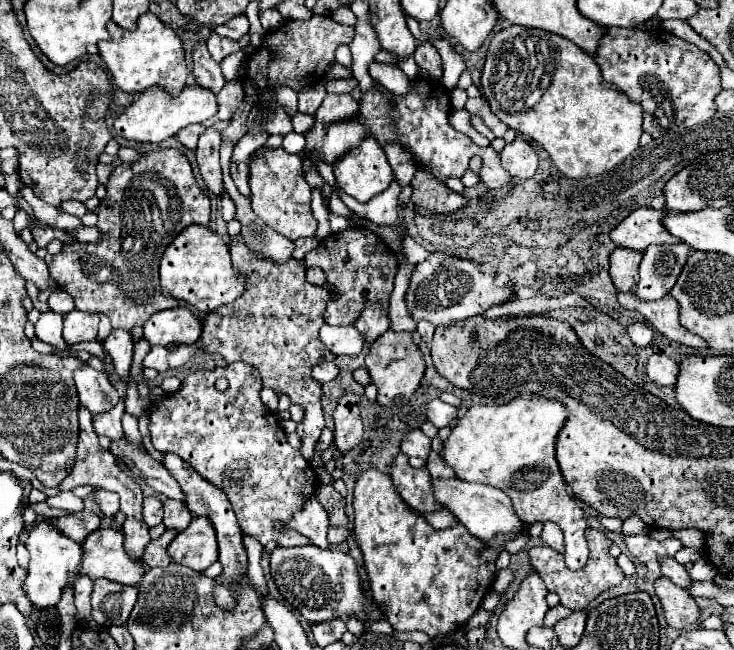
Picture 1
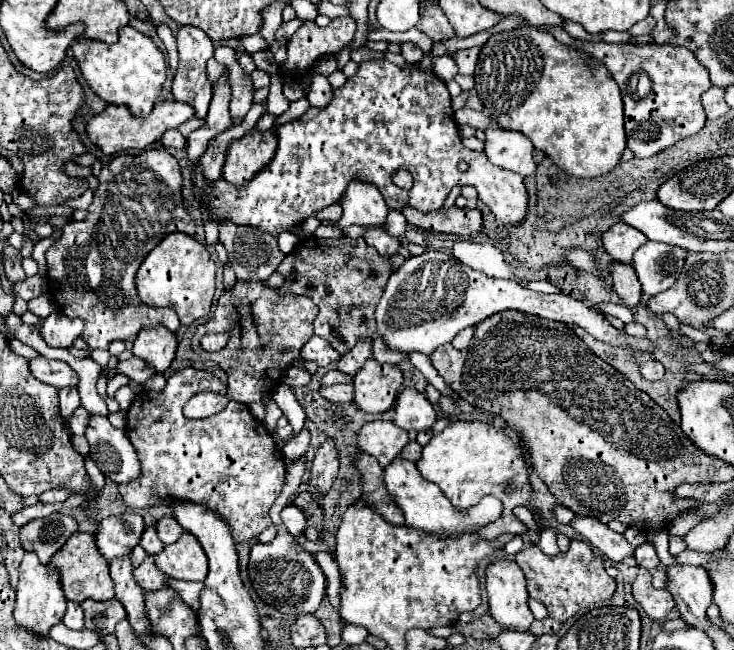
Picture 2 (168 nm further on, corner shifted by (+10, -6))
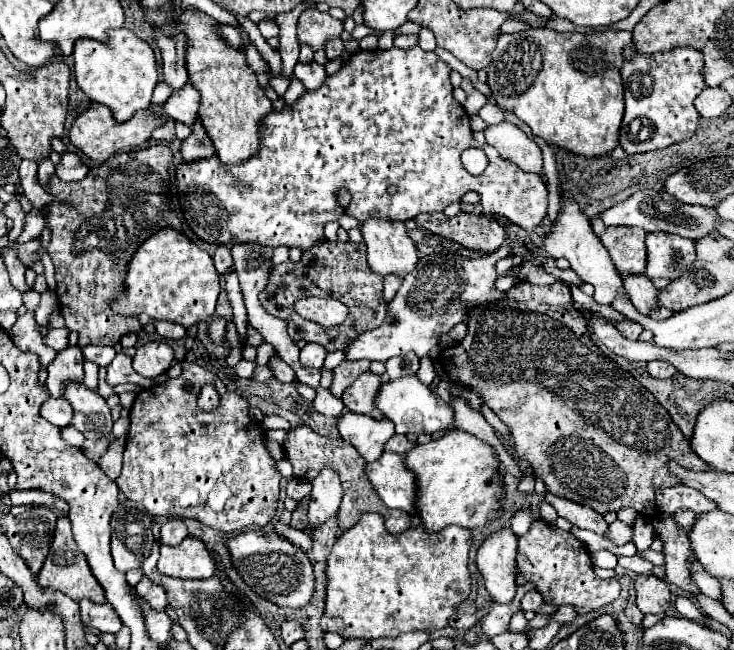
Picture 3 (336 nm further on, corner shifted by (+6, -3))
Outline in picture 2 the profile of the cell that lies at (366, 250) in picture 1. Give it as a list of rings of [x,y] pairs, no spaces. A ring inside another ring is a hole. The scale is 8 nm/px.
[[[308,236],[278,266],[278,272],[286,278],[280,290],[282,294],[292,292],[308,296],[320,310],[314,320],[314,334],[326,338],[340,354],[346,354],[360,336],[376,334],[374,310],[392,274],[390,268],[390,260],[370,248],[364,238],[352,240],[340,236],[324,240]]]

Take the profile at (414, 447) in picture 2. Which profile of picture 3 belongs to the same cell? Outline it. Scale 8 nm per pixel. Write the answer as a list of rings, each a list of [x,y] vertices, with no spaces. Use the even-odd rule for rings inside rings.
[[[394,435],[388,443],[386,443],[386,451],[396,451],[396,453],[408,453],[414,447],[414,443],[410,443],[406,439],[406,435]]]

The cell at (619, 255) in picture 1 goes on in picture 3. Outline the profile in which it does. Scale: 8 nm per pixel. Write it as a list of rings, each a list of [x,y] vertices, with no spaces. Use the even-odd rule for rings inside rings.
[[[626,275],[624,287],[638,313],[650,315],[652,311],[656,311],[660,307],[658,299],[656,299],[658,289],[652,285],[652,281],[646,275]]]

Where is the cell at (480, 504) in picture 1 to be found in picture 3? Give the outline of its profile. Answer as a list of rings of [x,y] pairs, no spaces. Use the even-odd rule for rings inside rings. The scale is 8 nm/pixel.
[[[384,451],[378,461],[366,465],[366,477],[386,507],[414,513],[416,481],[404,467],[404,455]]]

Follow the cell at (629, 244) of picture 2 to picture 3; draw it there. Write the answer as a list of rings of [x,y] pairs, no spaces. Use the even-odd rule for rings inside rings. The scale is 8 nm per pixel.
[[[606,227],[600,235],[616,269],[622,275],[642,275],[646,271],[646,233],[632,227]]]

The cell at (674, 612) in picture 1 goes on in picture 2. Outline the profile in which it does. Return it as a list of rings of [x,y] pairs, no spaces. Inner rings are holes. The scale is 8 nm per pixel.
[[[640,570],[632,584],[632,594],[644,612],[656,622],[666,622],[670,612],[676,608],[676,602],[668,590],[656,590],[652,586],[652,574],[648,570]]]

